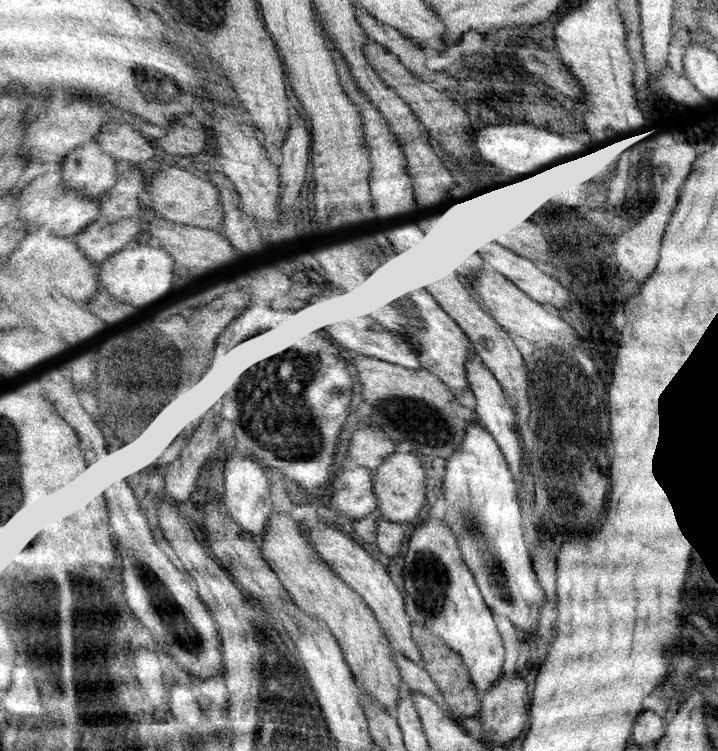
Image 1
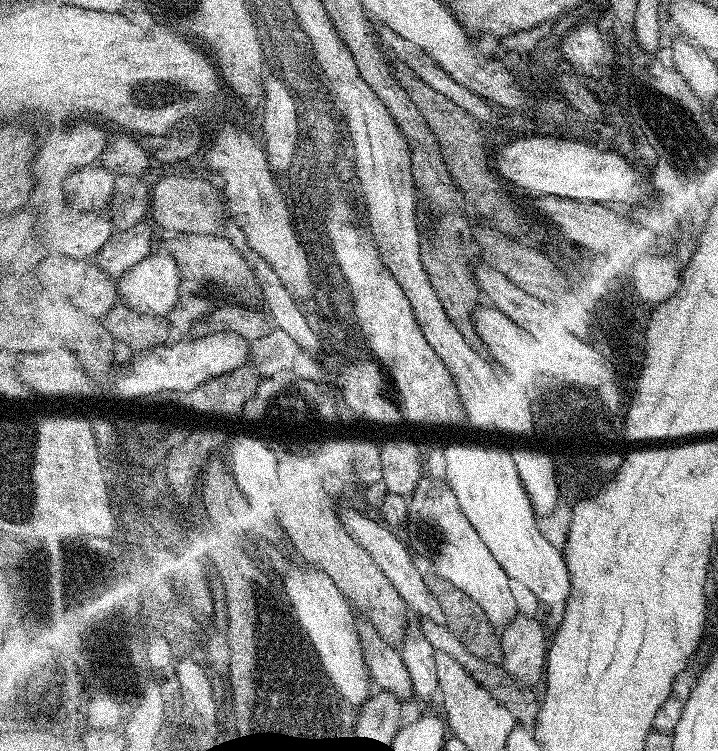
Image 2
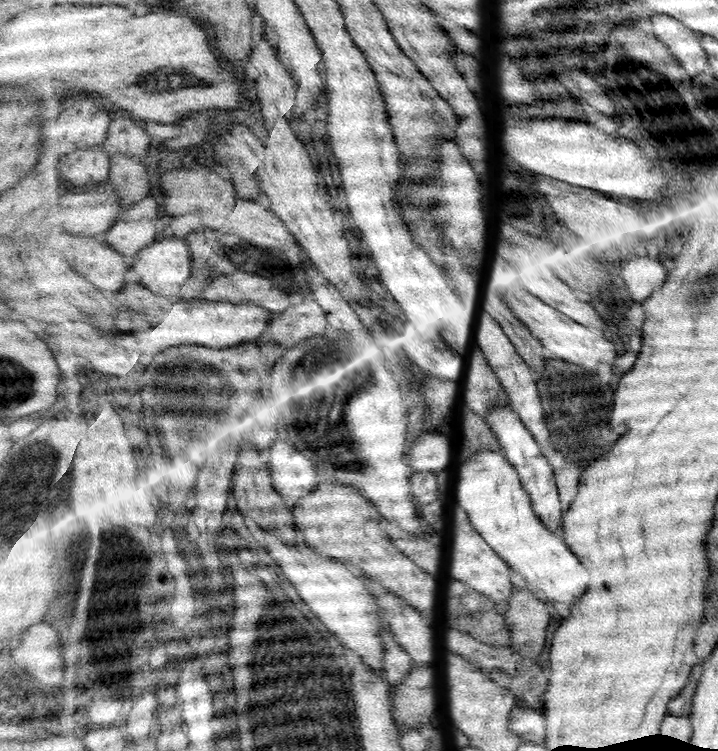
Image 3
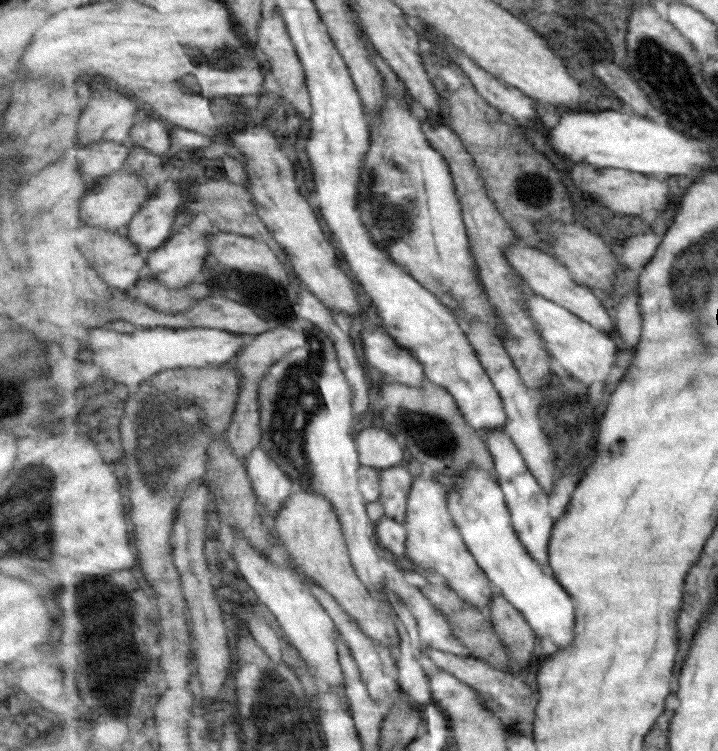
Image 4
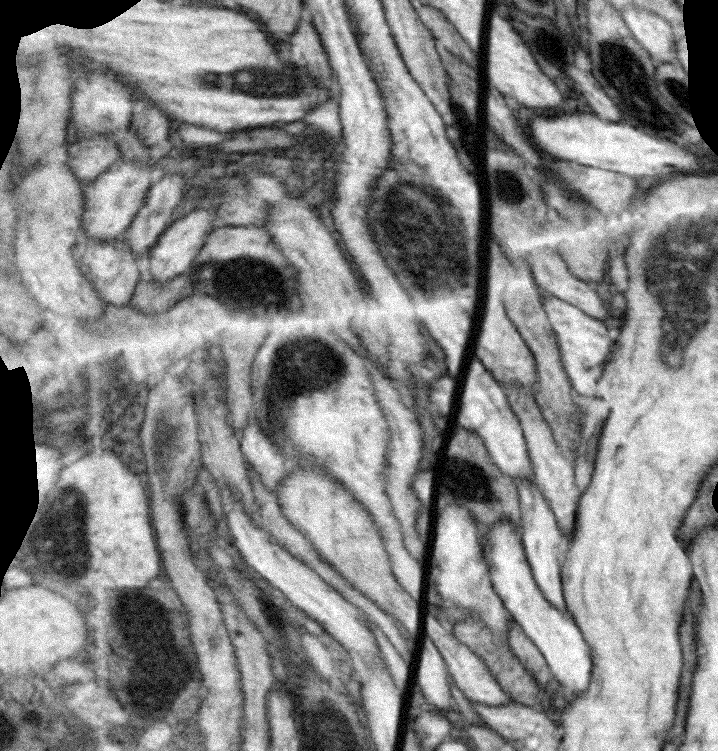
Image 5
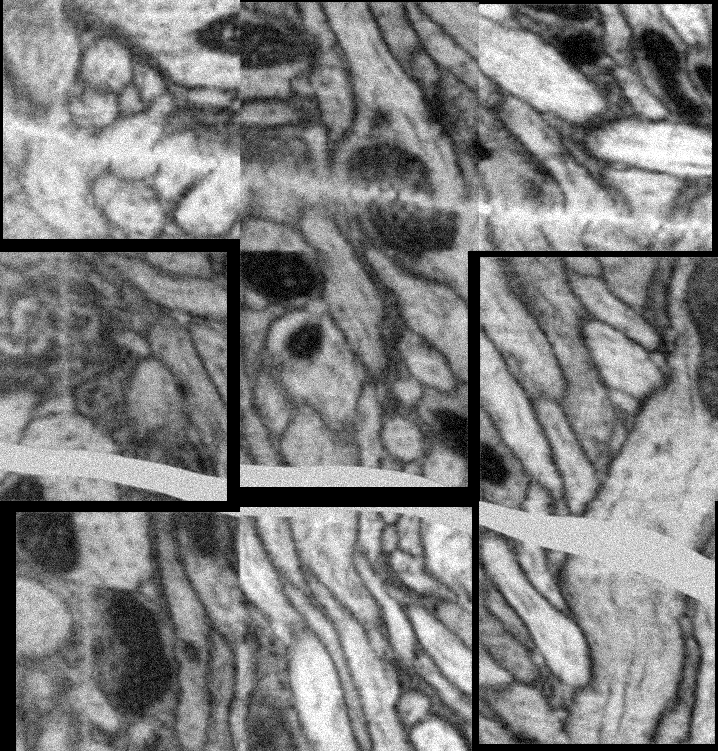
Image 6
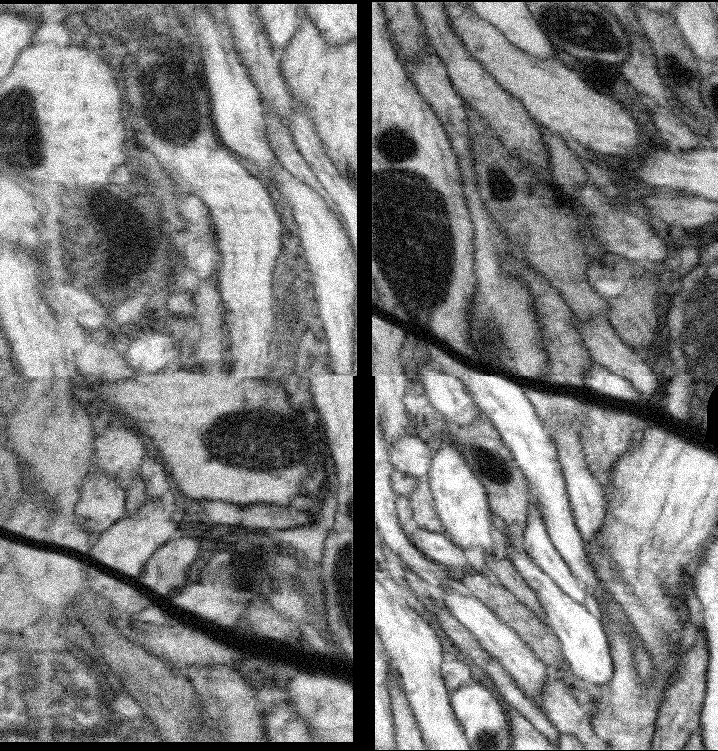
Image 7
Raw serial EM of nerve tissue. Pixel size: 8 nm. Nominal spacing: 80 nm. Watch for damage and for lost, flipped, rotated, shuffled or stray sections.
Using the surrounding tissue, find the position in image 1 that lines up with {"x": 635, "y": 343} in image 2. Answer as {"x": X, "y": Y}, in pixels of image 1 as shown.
{"x": 612, "y": 321}

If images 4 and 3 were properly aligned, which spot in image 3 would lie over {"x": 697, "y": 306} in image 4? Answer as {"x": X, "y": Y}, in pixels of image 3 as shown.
{"x": 706, "y": 322}

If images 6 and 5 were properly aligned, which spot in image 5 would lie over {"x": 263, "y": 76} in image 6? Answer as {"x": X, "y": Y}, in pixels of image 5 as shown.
{"x": 289, "y": 110}

